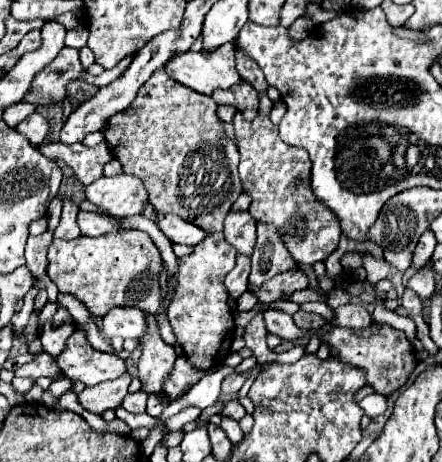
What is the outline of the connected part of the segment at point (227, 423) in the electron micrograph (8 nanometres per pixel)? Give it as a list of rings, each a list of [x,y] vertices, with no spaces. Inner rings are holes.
[[[223,416],[223,420],[221,420],[221,428],[225,430],[227,438],[229,438],[233,444],[239,442],[239,438],[243,438],[243,432],[241,432],[237,420],[233,420],[233,418],[229,418],[229,416]]]

